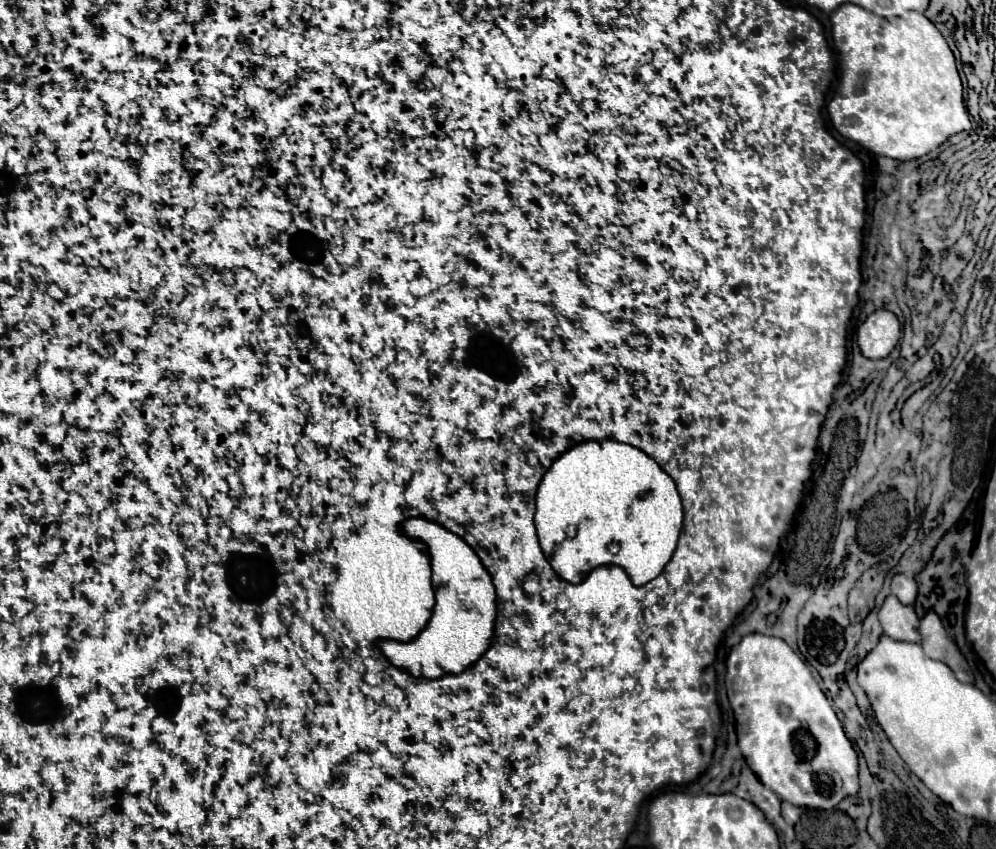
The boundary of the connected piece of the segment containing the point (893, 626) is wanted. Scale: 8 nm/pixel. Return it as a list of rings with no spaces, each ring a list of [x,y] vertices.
[[[886,596],[880,612],[878,612],[880,624],[884,628],[884,634],[894,640],[906,640],[906,642],[920,642],[920,630],[918,630],[918,616],[912,606],[900,604],[896,596]]]

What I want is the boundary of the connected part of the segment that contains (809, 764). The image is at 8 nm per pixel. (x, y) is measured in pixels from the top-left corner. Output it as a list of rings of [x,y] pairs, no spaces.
[[[748,634],[742,638],[740,644],[736,644],[726,660],[726,690],[728,690],[728,700],[730,707],[734,710],[736,716],[736,734],[738,734],[738,746],[748,762],[748,766],[752,768],[752,772],[760,778],[760,782],[774,790],[782,800],[794,804],[794,806],[804,806],[804,808],[822,808],[822,810],[830,810],[834,808],[842,798],[852,796],[858,792],[858,756],[852,748],[852,742],[846,738],[844,728],[836,716],[836,712],[832,710],[828,698],[824,696],[824,692],[820,690],[818,682],[814,680],[812,672],[808,670],[808,666],[796,656],[796,652],[782,640],[782,638],[774,638],[774,636],[766,636],[766,634]]]

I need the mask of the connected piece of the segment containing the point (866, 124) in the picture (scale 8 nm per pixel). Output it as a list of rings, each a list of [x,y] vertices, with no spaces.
[[[842,4],[830,14],[832,38],[842,64],[842,78],[836,96],[828,104],[834,128],[876,157],[914,160],[946,142],[952,134],[970,130],[970,116],[964,108],[964,88],[956,70],[954,54],[938,28],[924,12],[908,10],[892,20],[876,16],[856,4]]]

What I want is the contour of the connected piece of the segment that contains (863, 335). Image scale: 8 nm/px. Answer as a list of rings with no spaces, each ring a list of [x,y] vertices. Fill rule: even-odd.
[[[874,310],[858,328],[858,346],[866,358],[886,358],[900,338],[900,322],[890,310]]]

